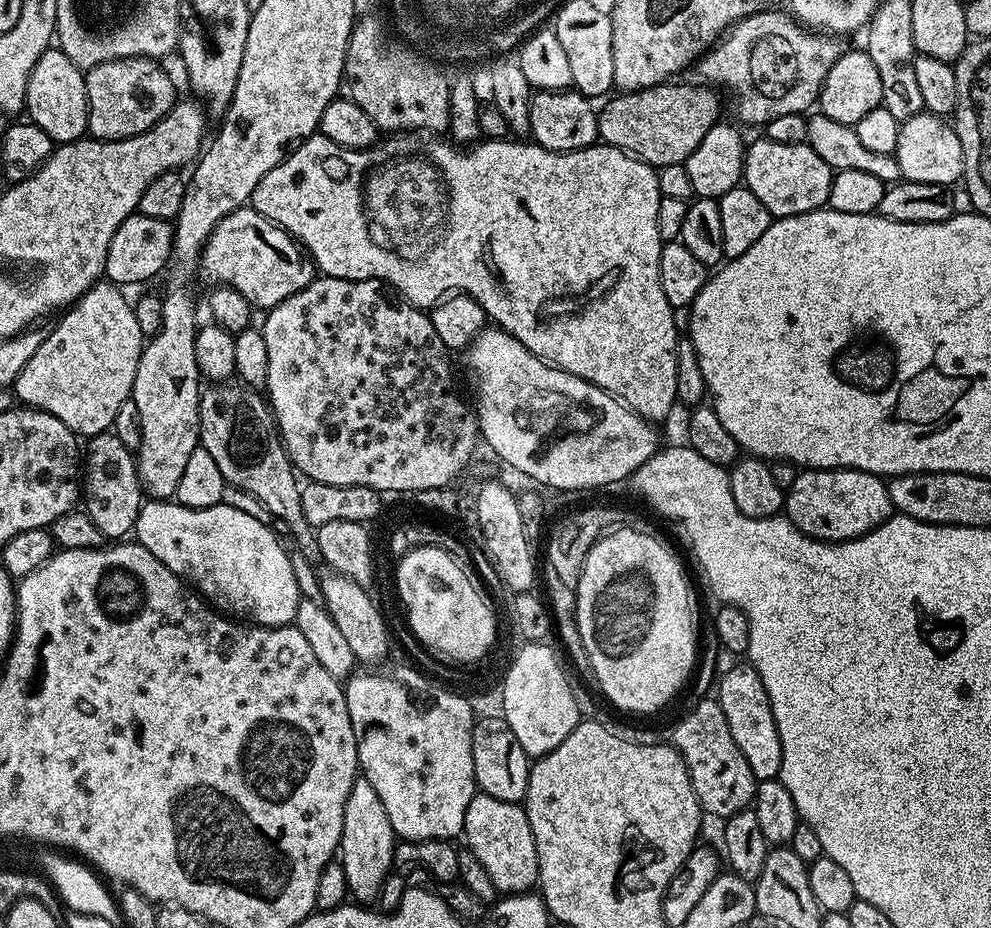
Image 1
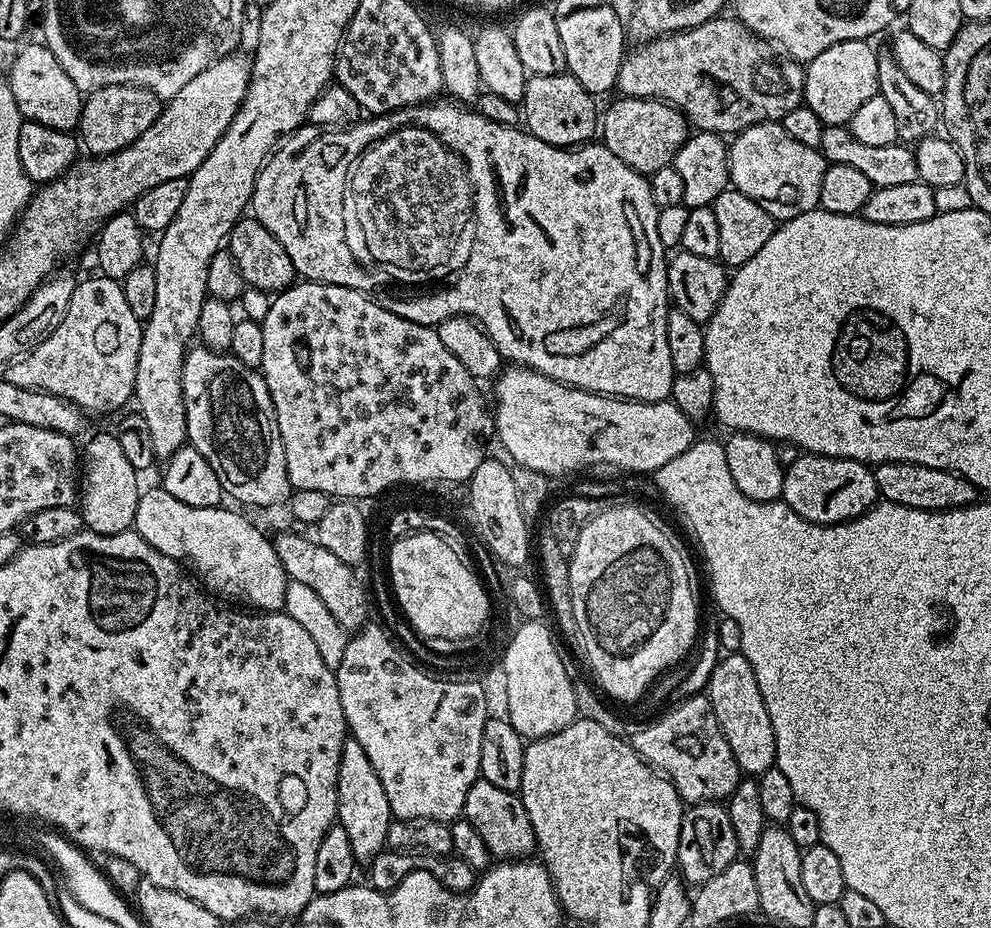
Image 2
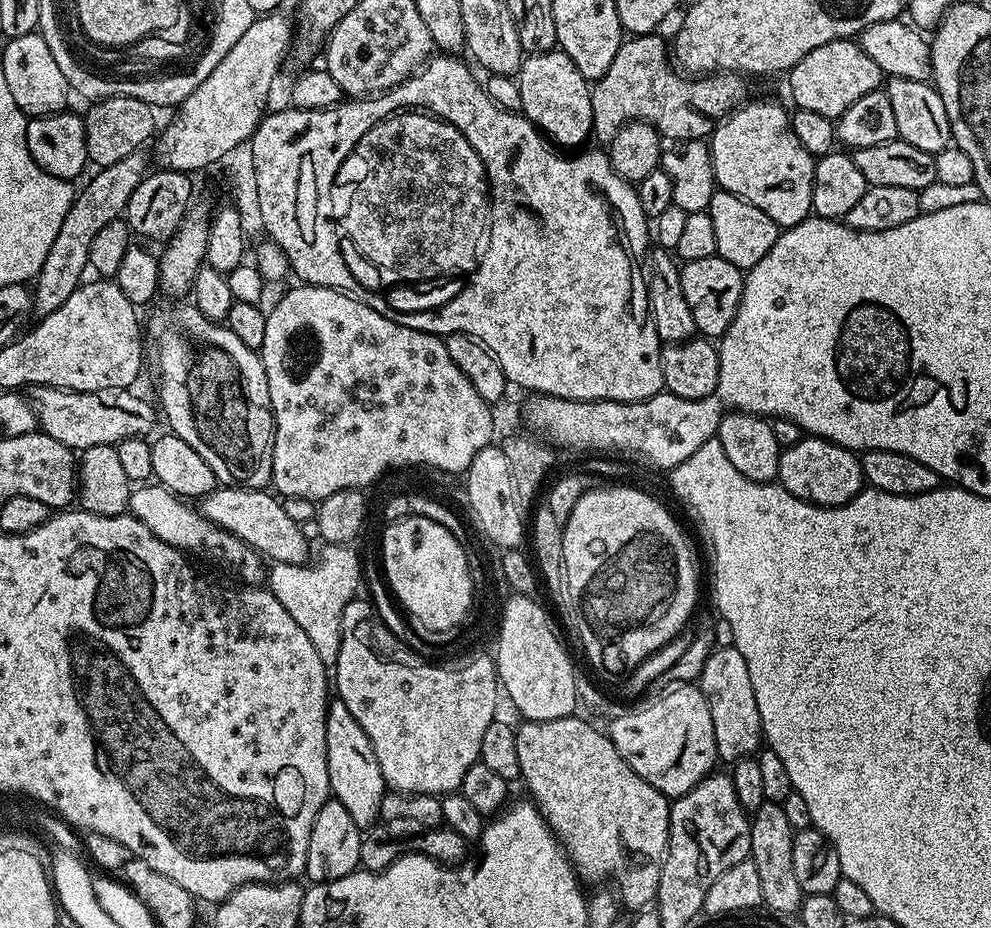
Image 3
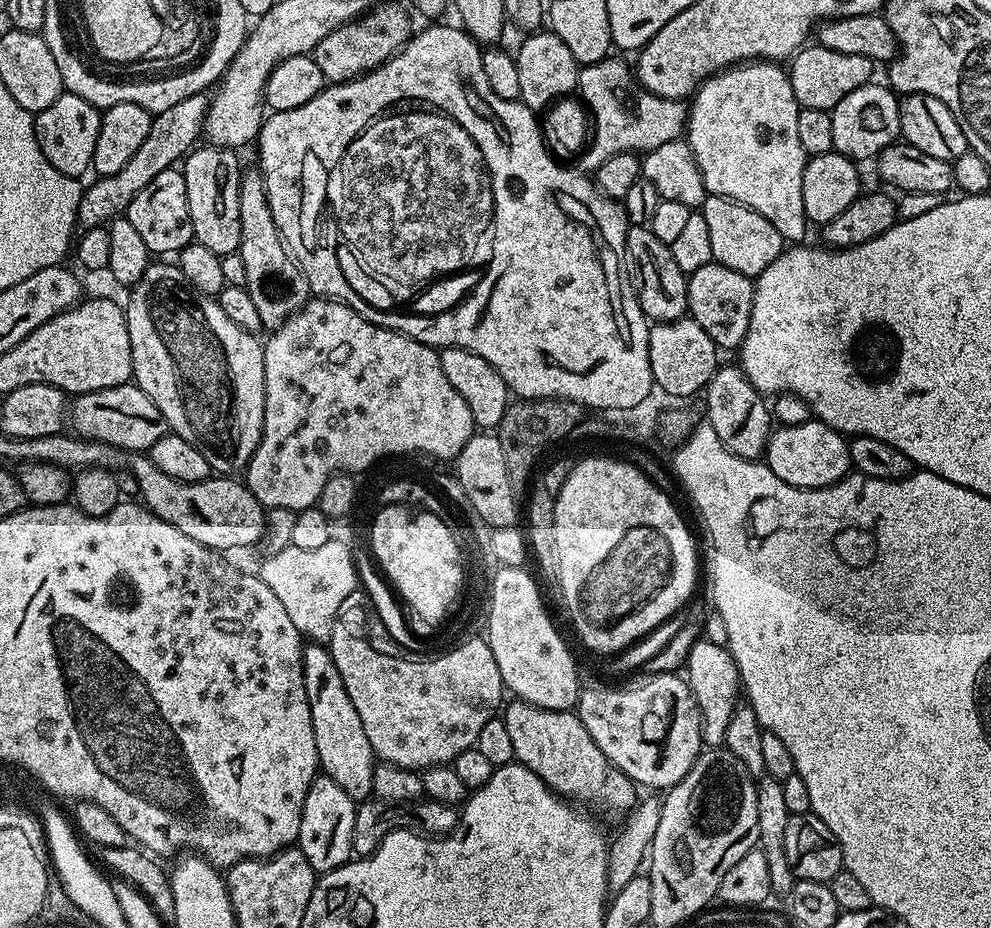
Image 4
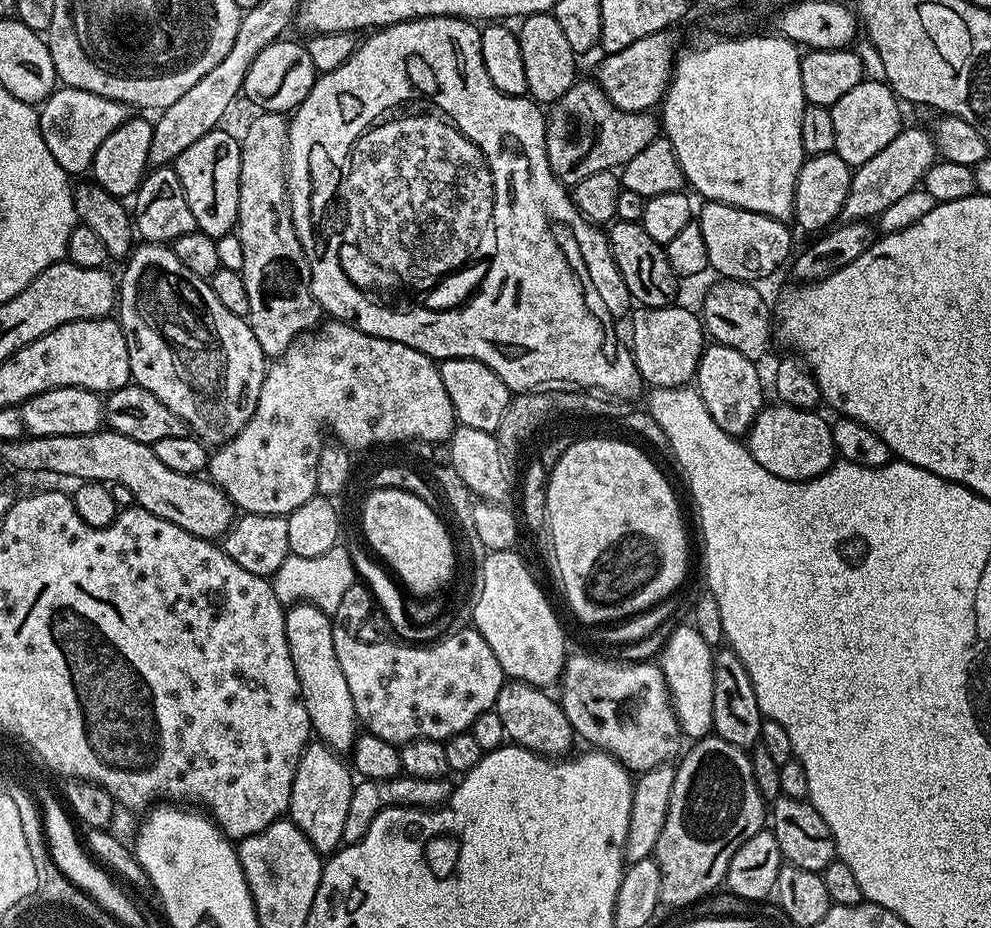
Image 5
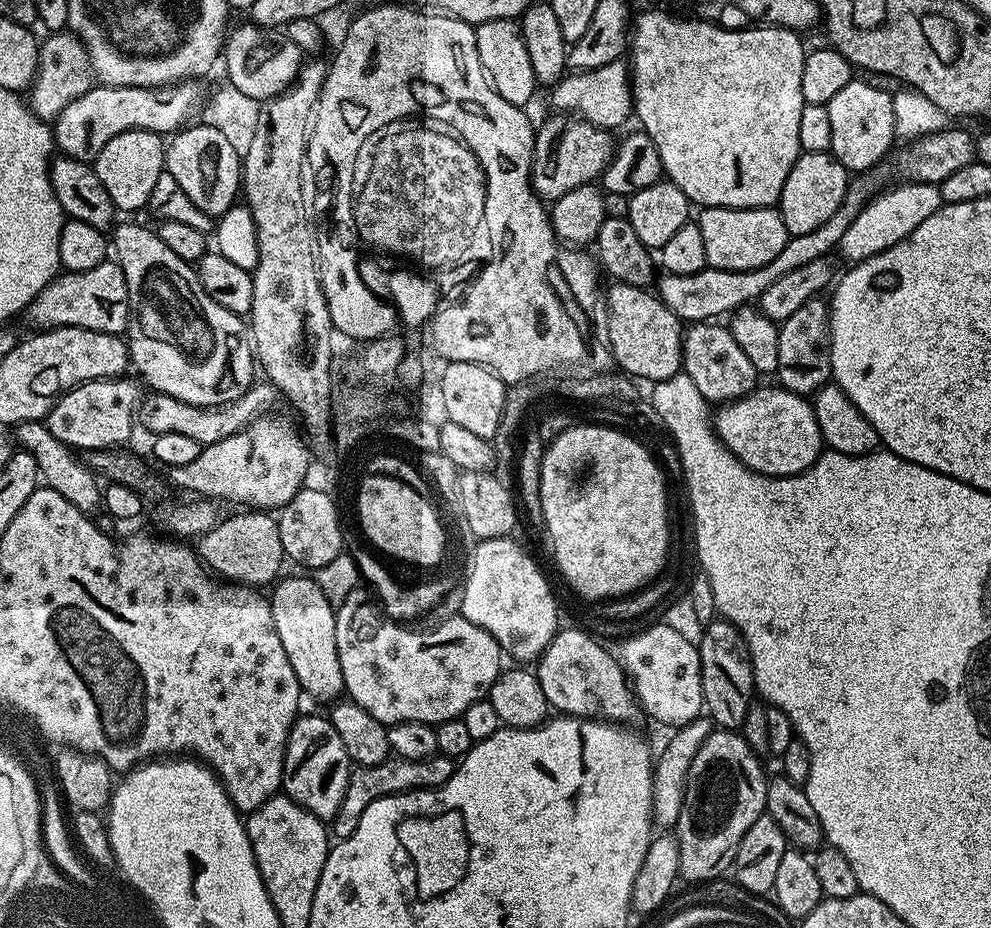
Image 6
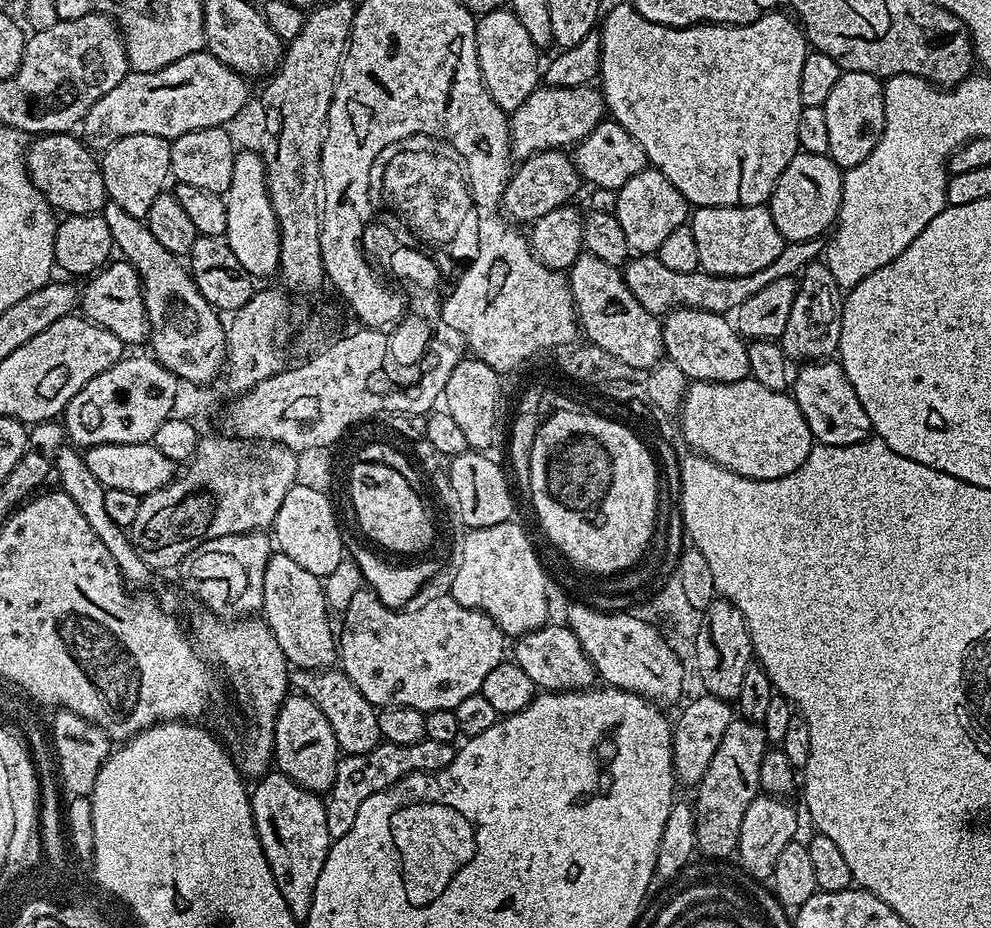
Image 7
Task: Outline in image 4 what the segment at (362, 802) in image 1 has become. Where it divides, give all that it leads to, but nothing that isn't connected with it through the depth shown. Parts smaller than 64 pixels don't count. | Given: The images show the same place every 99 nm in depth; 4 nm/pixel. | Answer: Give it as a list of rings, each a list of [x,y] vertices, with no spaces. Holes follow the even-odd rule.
[[[305,643],[302,666],[310,718],[314,722],[314,746],[320,759],[319,771],[334,778],[334,782],[338,782],[338,786],[342,786],[353,800],[363,801],[372,796],[378,757],[370,746],[370,738],[366,738],[366,730],[362,730],[362,718],[358,718],[358,710],[354,710],[354,702],[350,702],[350,694],[346,694],[346,686],[342,686],[342,674],[338,674],[332,653],[323,643]]]

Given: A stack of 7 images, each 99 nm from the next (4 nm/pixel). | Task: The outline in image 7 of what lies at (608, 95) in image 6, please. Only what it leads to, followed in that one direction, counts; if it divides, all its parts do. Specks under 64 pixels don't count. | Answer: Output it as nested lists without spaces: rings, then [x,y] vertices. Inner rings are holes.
[[[538,86],[518,106],[518,110],[510,113],[508,133],[512,143],[512,154],[517,161],[530,158],[539,152],[548,152],[552,148],[563,149],[564,144],[575,146],[584,140],[594,126],[605,119],[606,107],[604,93],[596,86],[583,88],[550,88]]]

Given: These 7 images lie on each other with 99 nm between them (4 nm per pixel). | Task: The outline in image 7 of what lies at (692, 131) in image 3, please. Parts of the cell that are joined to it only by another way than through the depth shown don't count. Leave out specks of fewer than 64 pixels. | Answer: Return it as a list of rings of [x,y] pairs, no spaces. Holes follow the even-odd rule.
[[[552,148],[519,161],[518,167],[508,177],[508,185],[504,187],[502,197],[503,211],[511,219],[513,216],[516,220],[531,222],[542,218],[542,214],[550,214],[550,210],[565,207],[571,201],[568,199],[582,187],[582,181],[573,157],[566,153],[559,148]]]

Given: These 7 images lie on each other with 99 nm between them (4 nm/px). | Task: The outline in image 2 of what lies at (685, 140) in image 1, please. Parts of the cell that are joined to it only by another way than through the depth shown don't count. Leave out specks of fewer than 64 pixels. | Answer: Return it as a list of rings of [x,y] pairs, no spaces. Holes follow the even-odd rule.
[[[620,96],[609,106],[603,109],[602,119],[598,124],[598,136],[610,150],[610,154],[622,158],[626,166],[630,166],[636,172],[644,176],[652,176],[654,170],[662,170],[662,166],[672,164],[675,161],[678,150],[683,146],[690,135],[690,125],[684,119],[684,115],[672,104],[664,100],[651,100],[650,98],[638,98],[637,96]]]

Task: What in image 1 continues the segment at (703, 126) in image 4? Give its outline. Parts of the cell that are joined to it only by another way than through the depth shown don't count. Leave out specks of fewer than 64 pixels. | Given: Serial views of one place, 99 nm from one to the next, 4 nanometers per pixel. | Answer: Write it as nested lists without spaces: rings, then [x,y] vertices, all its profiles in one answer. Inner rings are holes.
[[[767,138],[759,139],[747,145],[744,154],[743,187],[749,188],[754,198],[758,198],[758,202],[762,202],[762,206],[766,206],[766,210],[776,218],[806,214],[815,208],[825,207],[834,169],[826,166],[826,162],[822,162],[822,158],[814,154],[807,142],[783,144]]]

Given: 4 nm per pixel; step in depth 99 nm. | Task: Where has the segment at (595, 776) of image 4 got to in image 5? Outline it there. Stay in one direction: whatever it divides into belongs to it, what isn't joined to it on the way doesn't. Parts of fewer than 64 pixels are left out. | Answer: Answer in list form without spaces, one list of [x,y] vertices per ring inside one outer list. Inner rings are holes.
[[[505,679],[502,690],[498,690],[498,698],[494,711],[502,718],[505,737],[521,748],[536,752],[549,758],[564,758],[573,751],[574,733],[566,714],[560,709],[559,699],[542,688],[535,688],[521,680]]]

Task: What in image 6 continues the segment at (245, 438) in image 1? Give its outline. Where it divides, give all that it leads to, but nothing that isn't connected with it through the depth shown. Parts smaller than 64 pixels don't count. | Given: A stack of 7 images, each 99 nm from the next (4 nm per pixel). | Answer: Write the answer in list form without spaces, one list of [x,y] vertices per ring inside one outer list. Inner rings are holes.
[[[121,222],[113,227],[110,244],[120,269],[124,271],[128,291],[130,319],[126,343],[128,359],[134,372],[136,368],[135,375],[145,385],[148,383],[153,393],[161,392],[190,406],[217,408],[219,404],[231,404],[246,394],[246,390],[254,383],[254,348],[245,321],[230,310],[218,306],[218,302],[214,302],[214,298],[202,290],[202,282],[196,276],[195,267],[167,249],[155,229],[150,230],[134,222]]]

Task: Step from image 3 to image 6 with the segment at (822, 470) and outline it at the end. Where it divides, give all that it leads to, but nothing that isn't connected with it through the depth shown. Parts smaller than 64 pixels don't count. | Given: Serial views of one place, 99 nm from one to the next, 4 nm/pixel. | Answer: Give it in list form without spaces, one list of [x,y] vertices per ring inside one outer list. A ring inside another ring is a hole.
[[[757,386],[747,396],[729,400],[727,404],[717,407],[714,412],[714,427],[719,438],[747,467],[764,476],[797,476],[805,472],[817,460],[822,451],[822,441],[816,415],[811,403],[803,395],[789,392],[781,386],[763,388]]]

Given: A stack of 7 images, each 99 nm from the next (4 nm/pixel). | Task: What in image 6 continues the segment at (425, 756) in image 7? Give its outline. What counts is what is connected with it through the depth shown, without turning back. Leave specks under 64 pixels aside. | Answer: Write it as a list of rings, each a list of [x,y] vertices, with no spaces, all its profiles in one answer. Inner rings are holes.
[[[437,754],[426,760],[389,758],[378,766],[353,767],[346,786],[346,798],[342,798],[342,806],[338,808],[338,814],[330,822],[331,835],[336,840],[350,838],[350,834],[354,834],[354,830],[358,826],[358,818],[362,818],[362,810],[366,810],[366,806],[370,806],[370,802],[383,796],[393,796],[395,792],[410,792],[413,788],[442,786],[454,774],[456,766],[457,761],[453,757]]]

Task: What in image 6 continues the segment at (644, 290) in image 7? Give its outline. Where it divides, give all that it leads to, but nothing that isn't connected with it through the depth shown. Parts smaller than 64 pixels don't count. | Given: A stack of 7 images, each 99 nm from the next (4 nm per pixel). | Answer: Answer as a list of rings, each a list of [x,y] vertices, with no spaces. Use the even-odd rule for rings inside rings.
[[[856,178],[849,183],[848,193],[842,198],[838,210],[834,210],[834,214],[830,214],[830,218],[826,218],[826,222],[822,222],[818,230],[810,230],[810,234],[789,236],[786,246],[782,246],[782,251],[766,266],[750,271],[728,271],[709,266],[692,275],[663,273],[662,278],[657,279],[656,294],[668,309],[688,324],[708,322],[720,318],[722,314],[726,316],[740,307],[755,303],[771,283],[778,282],[783,275],[806,265],[807,262],[814,262],[814,258],[829,255],[839,245],[842,234],[850,230],[850,222],[858,218],[858,214],[870,199],[870,191],[868,192],[867,186],[860,180],[863,179]]]

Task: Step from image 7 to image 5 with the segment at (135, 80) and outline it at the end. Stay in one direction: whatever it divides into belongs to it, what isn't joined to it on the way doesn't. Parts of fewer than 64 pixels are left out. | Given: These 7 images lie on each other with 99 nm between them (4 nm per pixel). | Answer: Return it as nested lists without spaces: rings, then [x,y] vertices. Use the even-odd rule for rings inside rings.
[[[57,87],[56,91],[39,105],[40,129],[46,147],[54,154],[54,162],[62,166],[69,174],[87,173],[92,167],[94,154],[98,154],[98,146],[122,126],[122,122],[130,119],[128,105],[110,98],[99,97],[98,94],[87,93],[86,90]]]

